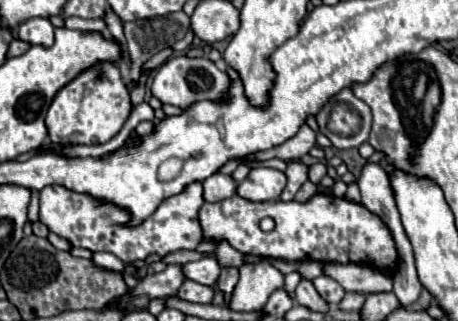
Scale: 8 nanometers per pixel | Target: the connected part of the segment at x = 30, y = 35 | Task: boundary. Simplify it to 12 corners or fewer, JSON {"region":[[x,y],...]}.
{"region":[[30,18],[18,26],[18,38],[52,46],[54,26],[48,18]]}

